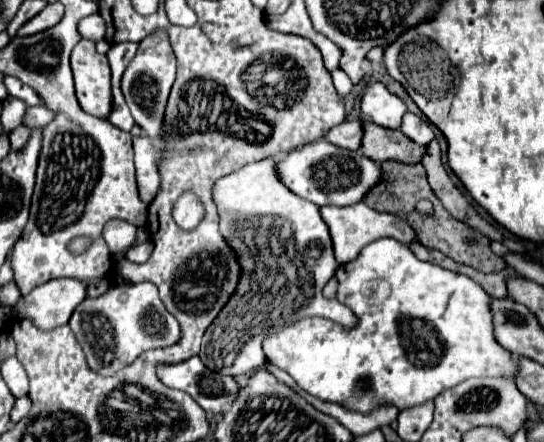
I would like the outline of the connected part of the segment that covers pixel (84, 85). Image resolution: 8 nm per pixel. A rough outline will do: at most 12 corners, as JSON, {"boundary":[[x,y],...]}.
{"boundary":[[92,41],[70,57],[75,93],[86,113],[112,109],[108,59]]}

